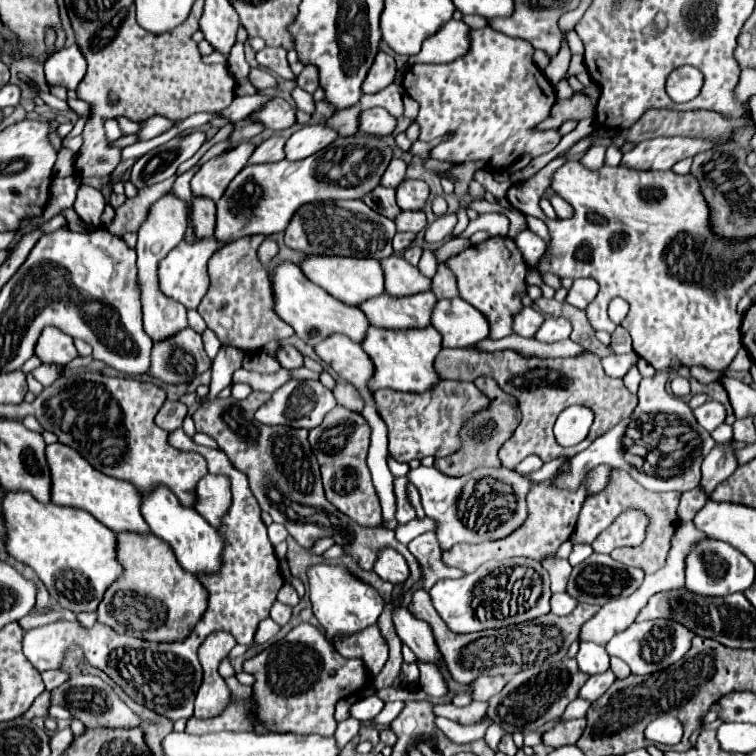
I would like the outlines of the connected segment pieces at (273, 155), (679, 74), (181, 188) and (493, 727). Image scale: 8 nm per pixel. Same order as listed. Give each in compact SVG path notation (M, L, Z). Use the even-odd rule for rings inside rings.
M272 136L256 146L254 156L250 156L250 164L262 164L262 162L276 162L284 158L284 138Z
M678 66L666 80L666 92L674 102L690 102L702 90L702 72L694 66Z
M190 168L188 172L180 174L180 176L176 178L176 182L174 182L174 188L172 188L172 192L174 192L178 198L186 200L186 202L190 202L190 200L192 200L192 192L190 192L190 178L194 176L194 172L196 172L196 170L198 170L198 168Z
M490 724L488 726L488 732L486 732L486 744L494 750L494 752L498 752L498 744L500 744L500 740L506 736L506 730L502 730L498 724Z

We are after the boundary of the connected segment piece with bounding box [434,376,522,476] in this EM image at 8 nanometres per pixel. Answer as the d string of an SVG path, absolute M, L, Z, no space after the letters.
M476 378L474 380L476 388L482 390L482 394L486 394L490 398L490 406L486 410L480 410L480 414L474 414L474 418L468 418L462 426L460 434L460 448L458 452L454 452L452 456L446 458L436 458L434 468L440 470L446 476L462 476L462 474L470 474L476 468L498 468L502 466L502 462L498 460L498 450L502 448L502 444L512 436L512 432L516 430L518 422L520 422L520 410L516 406L516 400L512 396L508 396L506 392L502 392L498 388L498 384L492 378Z

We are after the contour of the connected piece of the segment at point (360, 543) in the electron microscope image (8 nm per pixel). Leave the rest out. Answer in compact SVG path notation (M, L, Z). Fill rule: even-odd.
M252 392L246 400L236 398L214 398L206 400L192 416L196 430L212 436L220 450L230 458L230 464L248 476L250 490L254 492L260 508L272 516L274 522L282 524L290 536L302 546L310 548L320 538L332 538L334 544L342 546L344 552L360 564L362 570L372 570L376 552L392 546L408 563L410 576L404 584L404 596L422 577L420 566L407 546L394 538L394 532L384 526L366 528L358 526L352 518L346 518L336 506L324 496L320 466L308 444L308 430L296 430L288 426L264 426L254 420L254 412L270 398L266 392Z

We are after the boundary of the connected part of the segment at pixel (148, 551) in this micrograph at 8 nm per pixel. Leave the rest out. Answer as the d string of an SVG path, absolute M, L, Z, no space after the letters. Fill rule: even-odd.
M118 534L118 562L122 562L122 578L114 582L96 614L98 622L112 626L124 636L136 636L150 642L176 642L186 638L196 622L202 618L208 592L198 578L178 564L174 552L154 534ZM154 602L164 606L162 618L154 622Z

